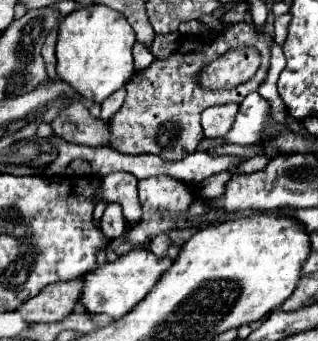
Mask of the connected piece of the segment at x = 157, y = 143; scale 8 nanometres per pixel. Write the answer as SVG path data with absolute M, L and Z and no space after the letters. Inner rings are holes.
M248 22L232 24L214 42L184 38L178 50L172 54L172 58L154 60L146 70L132 74L132 78L126 84L126 100L110 120L110 146L122 154L156 154L164 162L176 162L196 152L200 140L204 138L204 134L200 134L202 110L206 110L208 106L228 104L228 102L242 104L242 100L250 92L256 92L268 72L270 44L272 38L268 34L260 36L254 30L254 26L250 26ZM238 48L254 48L262 56L260 68L254 74L254 78L232 90L202 90L198 84L202 66L222 56L224 50L238 50Z

